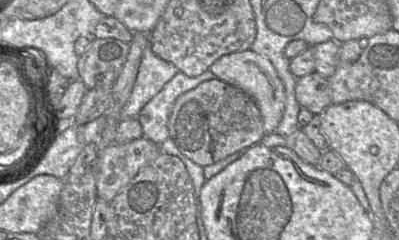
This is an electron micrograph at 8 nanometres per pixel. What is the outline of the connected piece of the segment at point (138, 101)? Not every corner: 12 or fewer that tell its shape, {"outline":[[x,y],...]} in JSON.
{"outline":[[145,47],[120,122],[141,109],[179,70]]}

